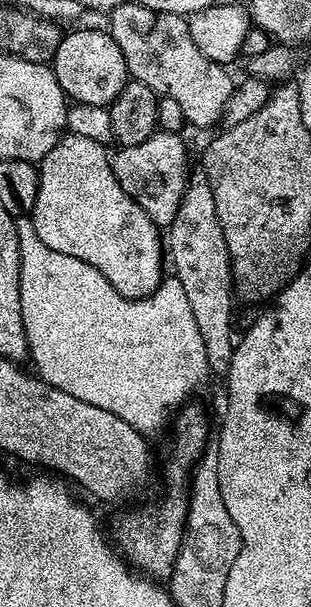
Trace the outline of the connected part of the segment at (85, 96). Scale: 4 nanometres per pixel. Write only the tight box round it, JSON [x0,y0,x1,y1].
[50,29,130,107]

